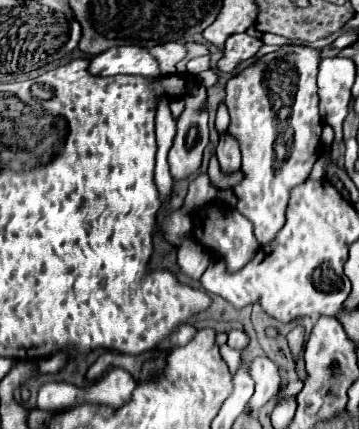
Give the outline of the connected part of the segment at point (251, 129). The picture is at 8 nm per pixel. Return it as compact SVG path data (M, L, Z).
M282 46L278 52L262 56L254 66L246 68L242 74L230 78L226 84L226 106L230 114L228 132L238 138L242 150L242 182L234 186L234 194L238 198L236 210L244 214L252 226L256 240L264 246L268 244L284 226L284 214L288 208L290 192L294 186L304 182L322 152L320 132L322 120L318 114L318 74L320 50L306 46Z

